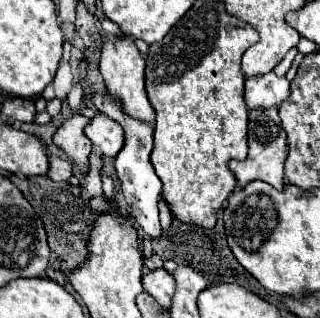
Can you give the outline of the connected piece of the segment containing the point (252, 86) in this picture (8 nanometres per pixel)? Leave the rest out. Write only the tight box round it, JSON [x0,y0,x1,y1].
[245,71,289,109]

